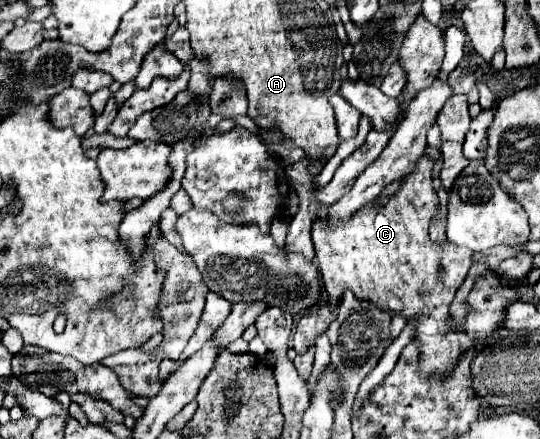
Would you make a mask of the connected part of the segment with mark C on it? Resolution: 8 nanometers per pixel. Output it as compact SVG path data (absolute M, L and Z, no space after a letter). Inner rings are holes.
M422 154L414 172L402 178L400 188L388 198L386 206L370 202L348 220L332 220L330 216L314 218L312 242L328 302L336 304L344 290L352 290L354 296L362 300L374 300L374 304L382 308L404 312L408 320L418 316L414 336L420 340L420 370L424 376L446 376L452 372L458 354L468 350L472 344L480 350L484 346L482 340L502 326L504 306L506 302L516 302L518 294L512 288L504 290L500 286L500 278L488 270L482 278L478 278L468 298L474 308L474 314L464 324L468 334L456 334L450 326L448 308L472 266L472 252L452 243L438 246L430 240L428 224L438 210L438 196L432 188L430 170L432 158Z

